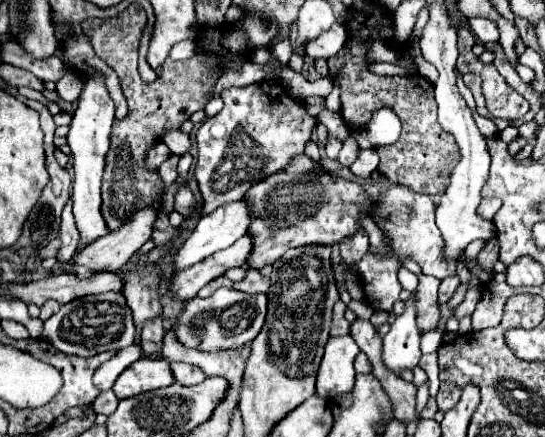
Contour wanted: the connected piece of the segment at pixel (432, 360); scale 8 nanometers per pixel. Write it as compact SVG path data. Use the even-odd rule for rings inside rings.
M436 352L422 356L420 368L428 374L428 380L430 380L430 396L436 396L438 394L438 384L440 384L438 382L438 356L436 356Z

